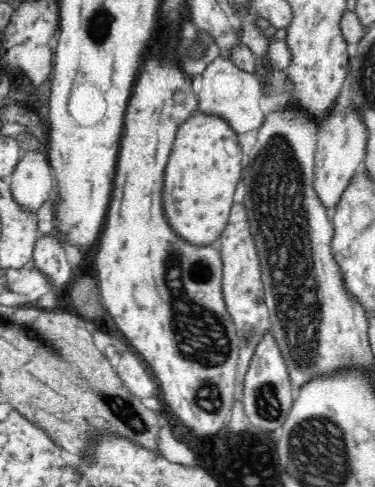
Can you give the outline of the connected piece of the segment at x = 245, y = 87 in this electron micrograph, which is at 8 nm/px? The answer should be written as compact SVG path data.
M221 54L205 68L201 73L201 90L198 94L198 110L203 114L209 116L218 116L224 118L225 122L235 130L237 133L249 132L249 130L255 130L259 128L263 122L263 112L259 107L261 102L261 84L258 77L254 73L248 73L241 70L238 66L235 66L231 59L221 56Z

